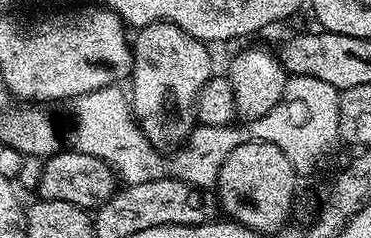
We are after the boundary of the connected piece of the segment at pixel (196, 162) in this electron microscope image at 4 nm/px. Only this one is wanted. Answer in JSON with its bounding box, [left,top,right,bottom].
[73,83,236,191]

